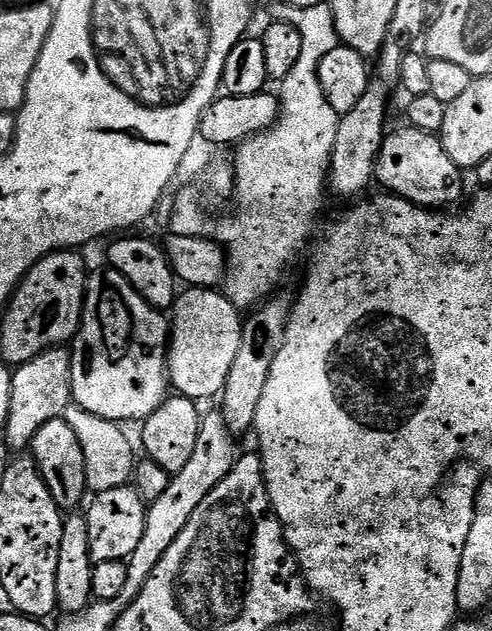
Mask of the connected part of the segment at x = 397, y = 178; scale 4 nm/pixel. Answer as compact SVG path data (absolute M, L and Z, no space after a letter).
M404 127L384 136L379 162L375 165L375 181L383 184L388 194L403 197L422 209L447 211L464 200L463 177L464 170L449 159L449 151L445 151L442 140L436 134Z

